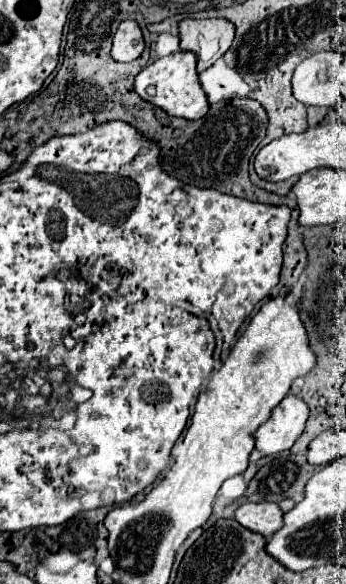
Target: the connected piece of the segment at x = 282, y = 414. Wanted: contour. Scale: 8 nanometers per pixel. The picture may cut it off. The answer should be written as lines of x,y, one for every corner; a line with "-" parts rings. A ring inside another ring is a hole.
287,395
255,433
255,447
265,455
275,455
293,447
305,429
309,407
301,397

